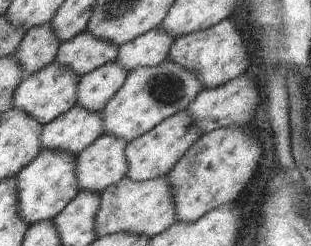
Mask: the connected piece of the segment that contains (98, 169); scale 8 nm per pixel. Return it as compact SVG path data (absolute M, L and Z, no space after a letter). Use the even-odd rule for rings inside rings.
M104 133L77 155L76 177L81 191L101 194L127 176L130 164L126 158L127 143L123 138Z

